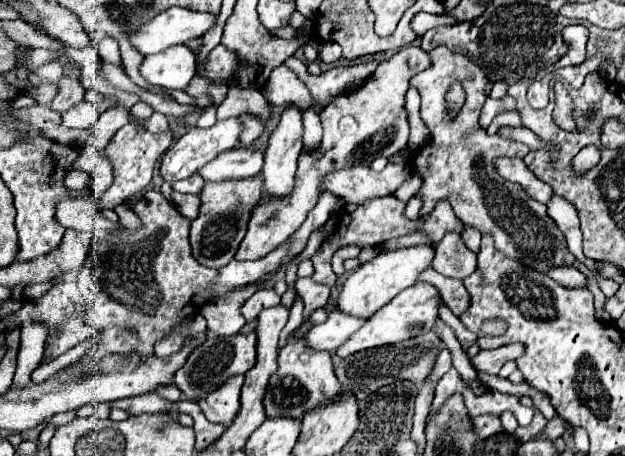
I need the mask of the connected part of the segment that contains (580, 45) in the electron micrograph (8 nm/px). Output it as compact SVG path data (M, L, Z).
M569 25L563 29L563 41L567 47L567 53L553 65L555 69L567 67L567 65L579 65L585 59L585 45L587 45L589 29L585 25Z

